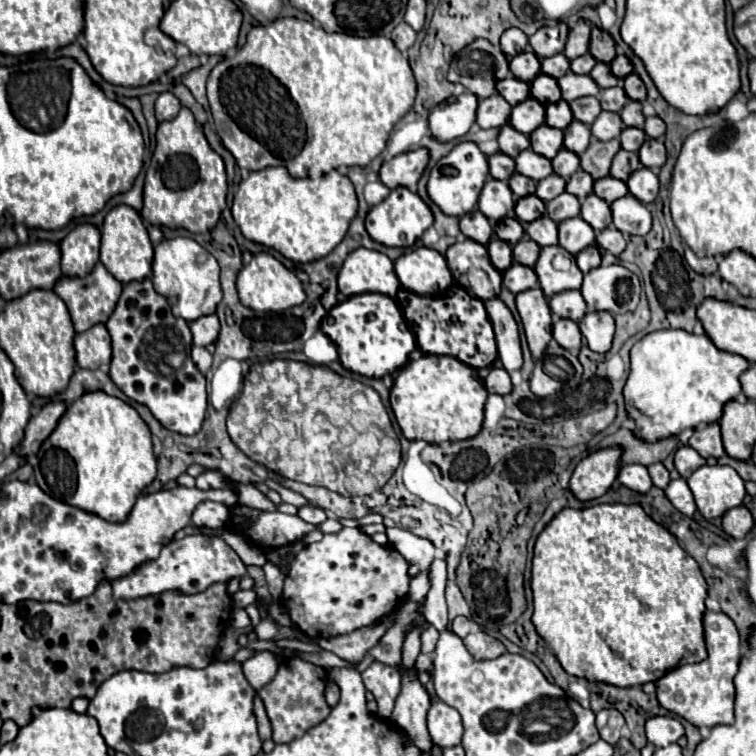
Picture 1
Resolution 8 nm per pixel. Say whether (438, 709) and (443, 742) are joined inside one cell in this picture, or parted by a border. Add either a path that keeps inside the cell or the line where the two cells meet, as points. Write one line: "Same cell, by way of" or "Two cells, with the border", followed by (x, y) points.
Same cell, by way of (441, 723)

